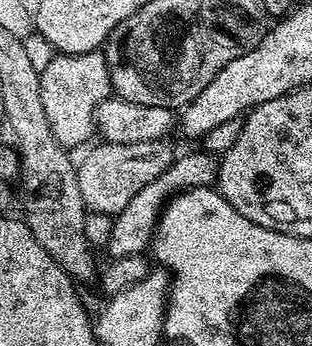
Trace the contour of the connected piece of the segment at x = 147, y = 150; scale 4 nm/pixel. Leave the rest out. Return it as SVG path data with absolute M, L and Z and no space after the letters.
M160 139L136 141L132 145L116 145L105 141L96 143L76 163L80 197L87 212L99 211L111 217L119 215L124 205L128 205L128 201L132 201L132 197L136 197L136 193L148 185L148 181L156 181L156 177L160 177L160 173L164 173L164 169L168 169L168 165L172 165L176 158L176 151L169 147L169 142Z

